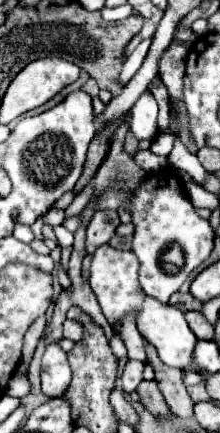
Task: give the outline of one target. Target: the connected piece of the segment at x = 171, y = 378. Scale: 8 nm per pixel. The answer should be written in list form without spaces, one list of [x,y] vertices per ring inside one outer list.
[[[146,342],[144,348],[146,348],[148,364],[154,366],[154,374],[156,374],[154,380],[158,382],[160,392],[166,398],[168,408],[176,416],[192,416],[194,414],[192,412],[194,410],[194,402],[192,402],[192,398],[188,396],[188,392],[186,392],[186,388],[182,384],[182,370],[162,364],[158,354],[156,354],[156,348],[150,342]]]

